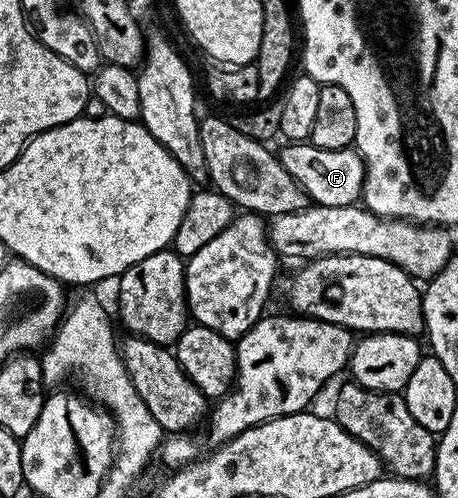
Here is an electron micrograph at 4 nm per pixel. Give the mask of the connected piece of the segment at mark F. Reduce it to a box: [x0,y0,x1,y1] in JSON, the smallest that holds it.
[279,142,365,206]

